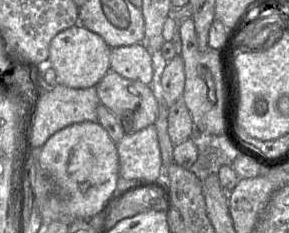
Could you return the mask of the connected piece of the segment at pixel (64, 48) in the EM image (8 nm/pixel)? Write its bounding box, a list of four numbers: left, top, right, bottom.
[46,24,111,89]

